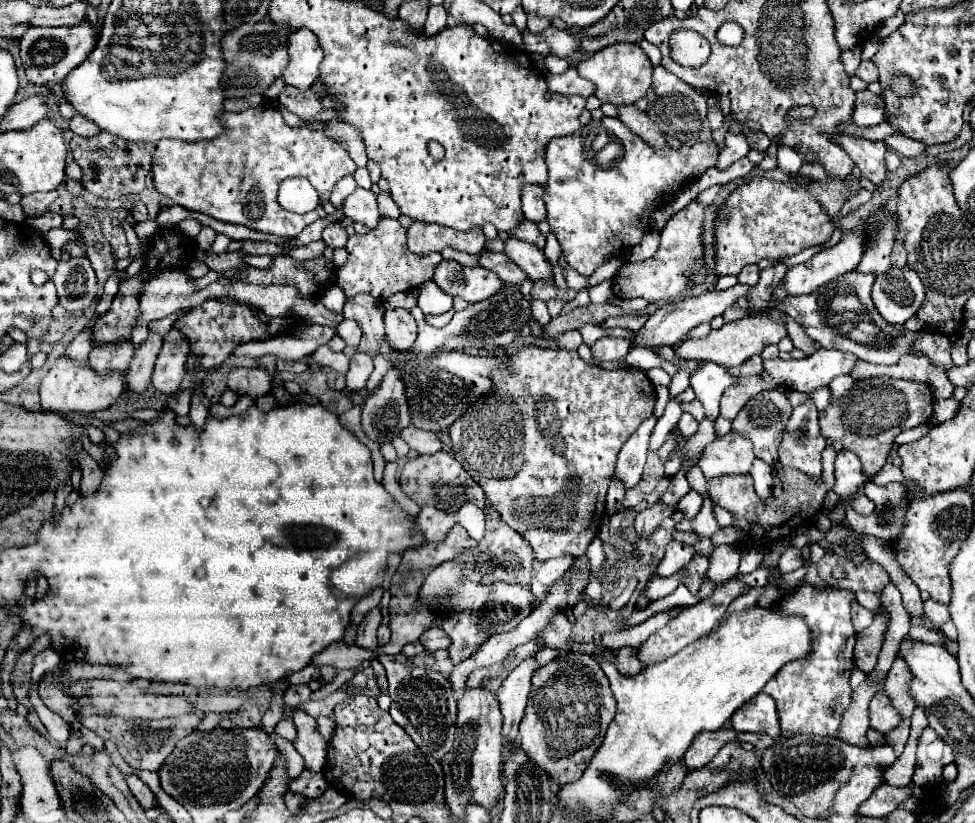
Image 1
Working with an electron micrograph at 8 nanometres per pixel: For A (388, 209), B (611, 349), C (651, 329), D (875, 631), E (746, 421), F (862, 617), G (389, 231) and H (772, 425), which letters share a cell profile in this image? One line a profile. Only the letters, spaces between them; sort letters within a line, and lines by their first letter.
A
B
C
D
E H
F
G

